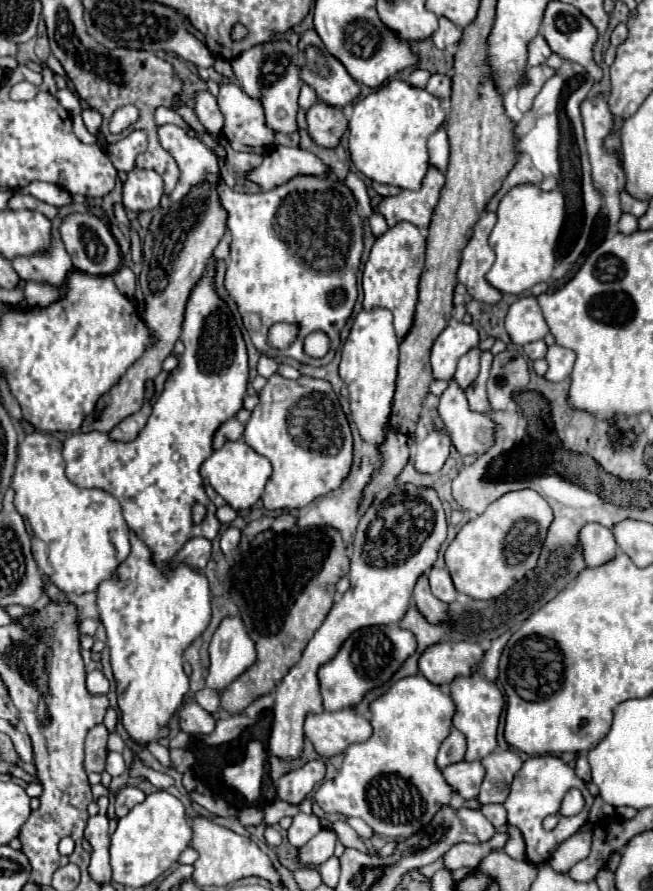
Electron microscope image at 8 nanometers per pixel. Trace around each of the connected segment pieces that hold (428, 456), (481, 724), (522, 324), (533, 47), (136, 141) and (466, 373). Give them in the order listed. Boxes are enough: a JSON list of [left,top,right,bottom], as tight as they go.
[[413,432,449,474],[451,672,503,760],[505,296,549,346],[527,36,551,66],[107,132,145,172],[453,348,479,388]]

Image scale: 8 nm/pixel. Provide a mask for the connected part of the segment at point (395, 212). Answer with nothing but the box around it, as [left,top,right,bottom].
[377,168,443,228]

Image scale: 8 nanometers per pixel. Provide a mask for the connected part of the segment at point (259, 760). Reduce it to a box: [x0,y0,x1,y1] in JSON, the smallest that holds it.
[223,740,265,802]

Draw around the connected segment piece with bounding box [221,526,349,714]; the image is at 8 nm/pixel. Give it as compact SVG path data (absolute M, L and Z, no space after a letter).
M295 526L289 532L265 532L253 538L249 550L231 566L231 594L257 646L257 662L227 686L221 694L221 710L241 714L257 698L275 688L299 660L313 632L323 624L333 606L335 584L345 574L349 574L349 558L345 542L335 528Z

